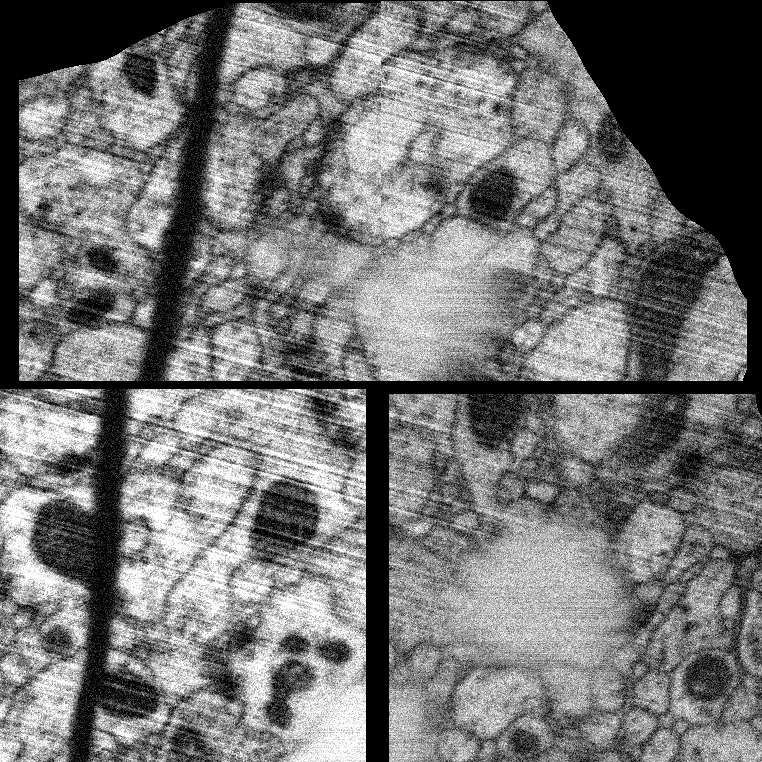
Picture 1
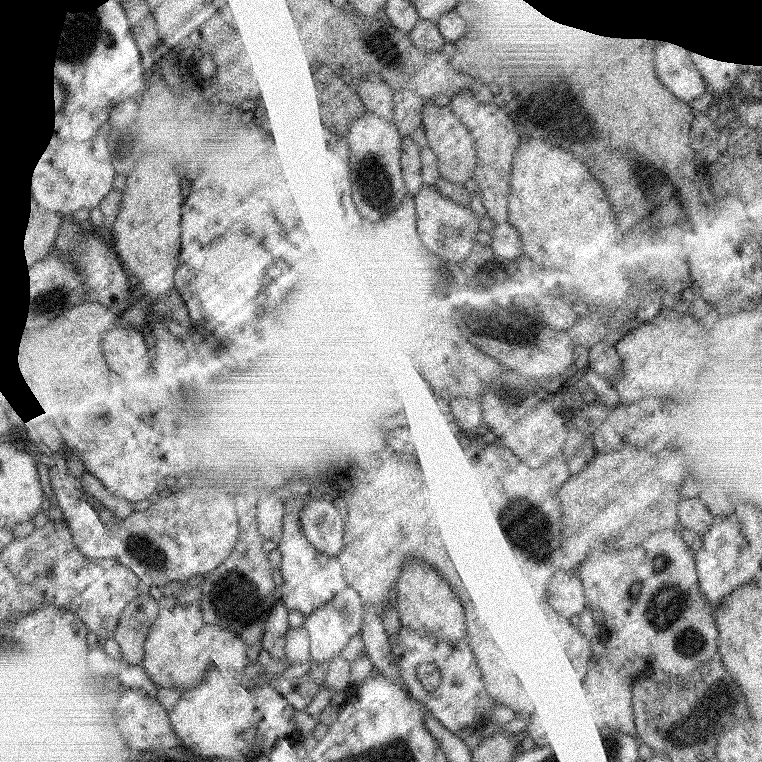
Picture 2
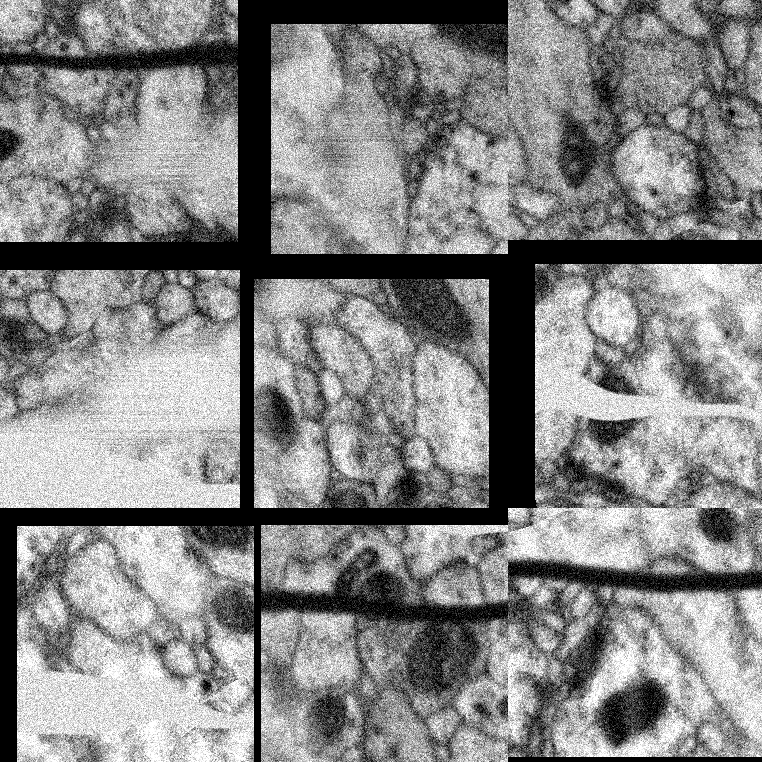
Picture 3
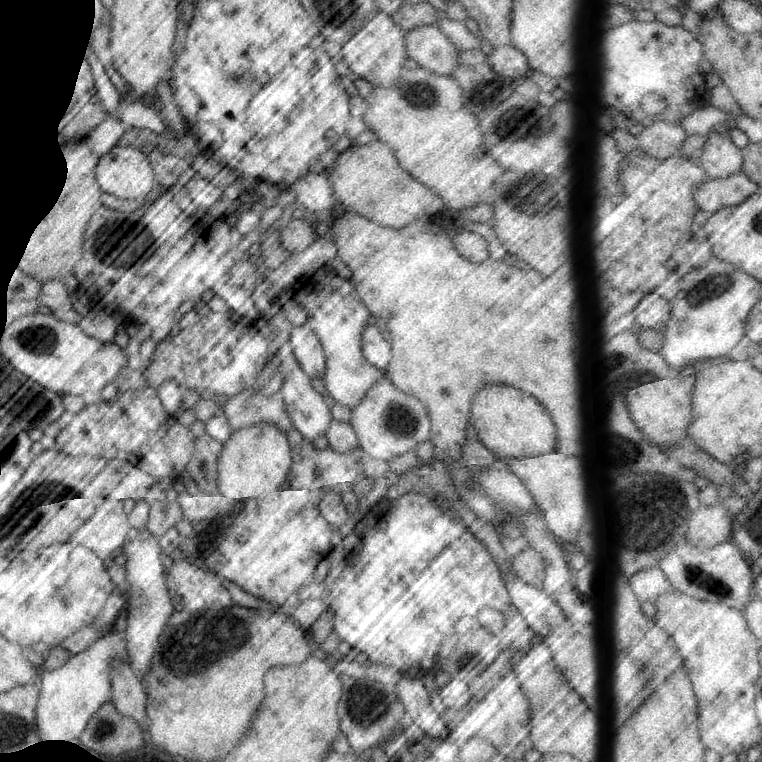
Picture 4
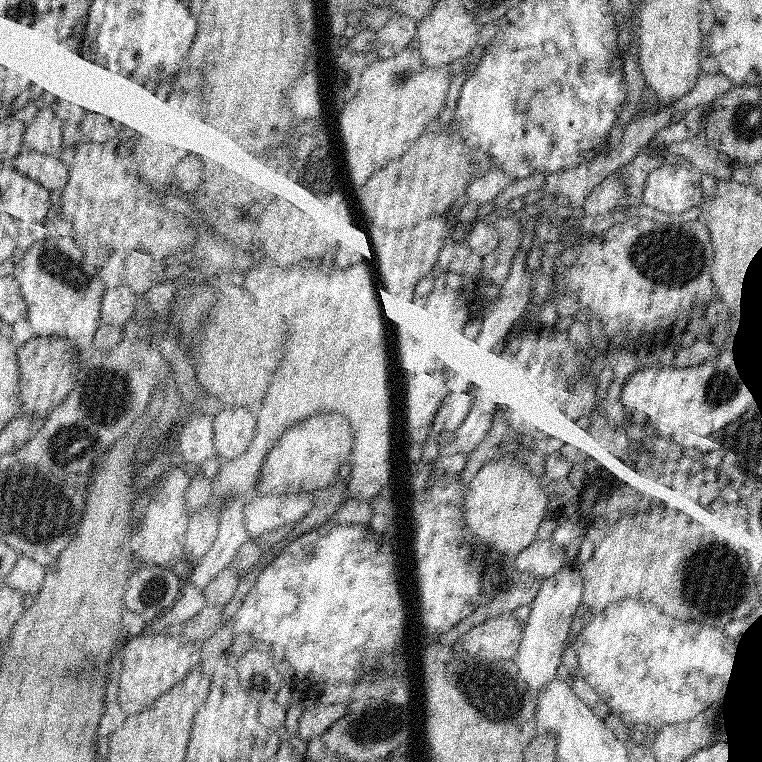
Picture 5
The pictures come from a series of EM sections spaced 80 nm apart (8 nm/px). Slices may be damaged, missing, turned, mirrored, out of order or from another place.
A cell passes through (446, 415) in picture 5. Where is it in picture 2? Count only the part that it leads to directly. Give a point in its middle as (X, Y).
(270, 516)

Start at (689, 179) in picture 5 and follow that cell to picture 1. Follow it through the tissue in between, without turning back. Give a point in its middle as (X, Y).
(263, 87)

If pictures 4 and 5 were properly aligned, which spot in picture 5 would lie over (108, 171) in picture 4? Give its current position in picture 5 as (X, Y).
(688, 191)

